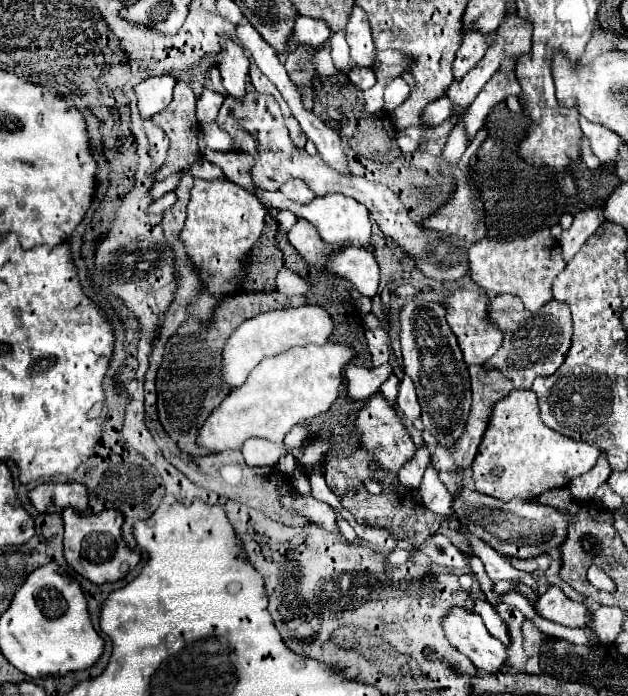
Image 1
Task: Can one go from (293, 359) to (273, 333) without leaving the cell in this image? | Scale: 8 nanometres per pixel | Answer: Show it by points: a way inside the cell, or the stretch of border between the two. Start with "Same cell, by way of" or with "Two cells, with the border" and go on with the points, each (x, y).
Two cells, with the border (234, 388), (243, 385), (251, 371), (263, 359), (286, 353), (289, 349), (296, 346), (306, 347), (312, 344), (321, 346), (330, 340)

